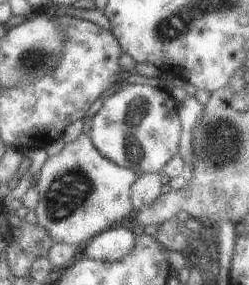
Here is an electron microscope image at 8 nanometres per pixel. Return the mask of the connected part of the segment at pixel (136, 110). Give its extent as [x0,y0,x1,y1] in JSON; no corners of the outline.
[87,81,181,174]

